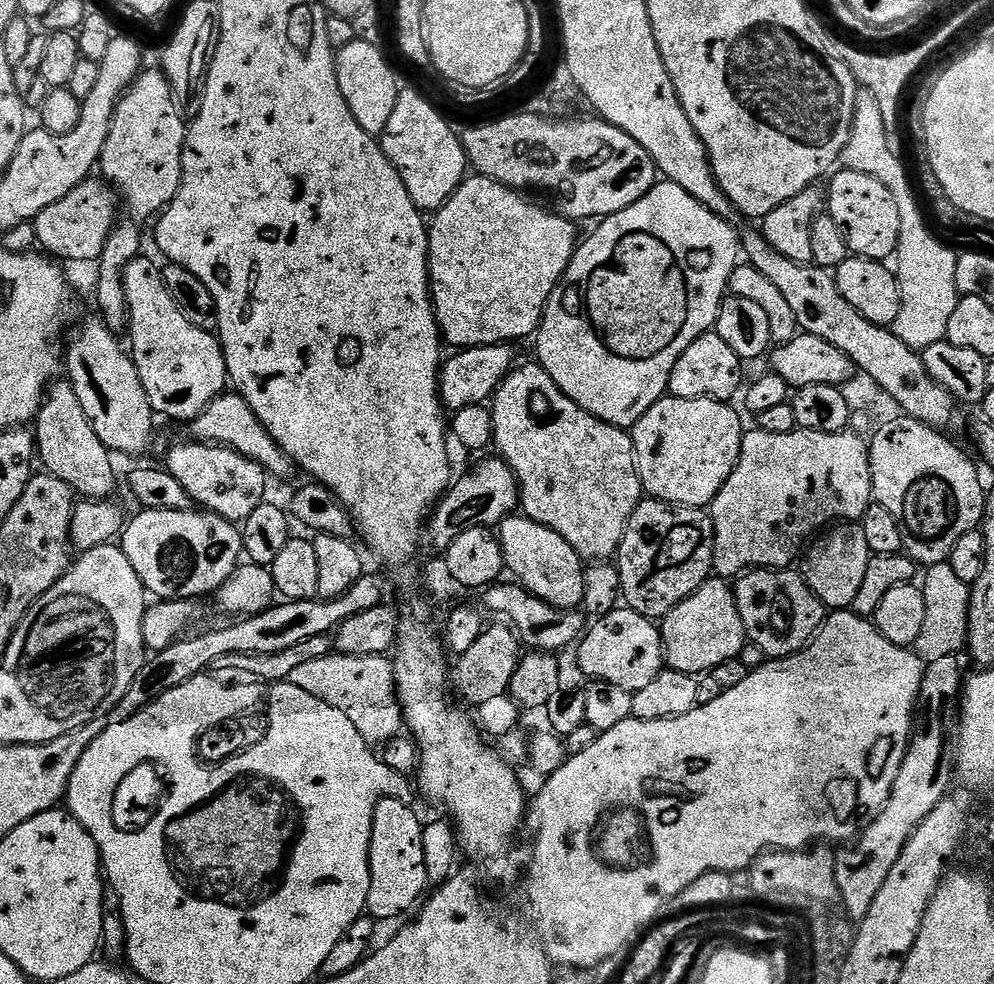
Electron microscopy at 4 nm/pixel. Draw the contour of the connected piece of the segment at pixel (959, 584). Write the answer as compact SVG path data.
M951 563L933 564L922 579L926 598L926 622L918 634L914 648L926 662L961 653L968 642L968 615L972 589L952 569Z

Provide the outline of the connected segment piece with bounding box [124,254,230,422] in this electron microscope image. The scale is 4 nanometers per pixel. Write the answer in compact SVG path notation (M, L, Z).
M147 254L136 256L126 266L124 289L128 303L126 332L132 335L130 355L153 413L161 412L172 420L195 420L219 396L225 395L230 384L217 333L207 332L192 321L195 319L170 294L161 265L156 265Z

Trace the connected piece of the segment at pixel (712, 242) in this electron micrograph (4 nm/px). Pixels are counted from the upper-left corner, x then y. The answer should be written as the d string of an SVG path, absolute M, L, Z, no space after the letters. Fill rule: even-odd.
M662 180L647 192L634 206L626 206L626 210L618 210L618 214L605 216L600 224L592 232L588 241L581 243L572 255L564 276L560 279L556 289L552 291L552 297L548 299L548 305L544 307L544 317L540 319L540 327L535 333L536 356L540 367L554 378L554 382L574 403L582 410L586 410L594 418L598 418L604 424L613 424L616 428L630 430L668 392L670 374L674 370L674 362L682 358L689 346L700 336L713 331L716 327L720 303L726 298L730 274L734 272L742 260L742 236L732 228L724 228L725 217L711 212L706 206L702 206L682 186Z

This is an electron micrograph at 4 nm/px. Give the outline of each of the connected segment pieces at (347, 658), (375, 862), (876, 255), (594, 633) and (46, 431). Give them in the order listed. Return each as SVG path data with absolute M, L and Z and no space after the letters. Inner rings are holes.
M375 652L335 655L325 654L304 660L292 671L291 683L342 710L342 714L354 722L354 730L358 730L358 734L362 734L369 745L383 746L388 741L397 739L405 722L400 699L396 696L392 660L387 655Z
M385 798L378 802L374 810L368 855L370 894L366 912L376 922L396 920L403 912L410 911L412 907L415 909L425 895L424 888L429 887L426 855L423 854L425 825L402 801L400 798Z
M849 168L838 172L827 181L829 184L828 188L826 187L826 212L834 218L834 222L838 222L838 230L842 230L842 238L846 238L849 253L881 262L895 257L900 241L900 219L894 194L890 194L890 190L882 186L878 178L865 172Z
M617 606L601 616L604 617L593 628L591 625L583 633L575 649L576 656L580 659L580 668L585 672L583 675L605 680L608 684L633 694L650 686L650 682L654 682L666 664L661 629L657 625L655 628L652 625L655 623L649 617L627 606Z
M60 379L49 387L34 421L34 448L39 463L41 460L51 475L66 482L81 497L111 497L108 495L116 488L116 472L112 469L113 453L104 445L102 438L94 434L94 426L90 426L90 418L86 418L86 410L82 410L78 394L74 394L72 381Z

